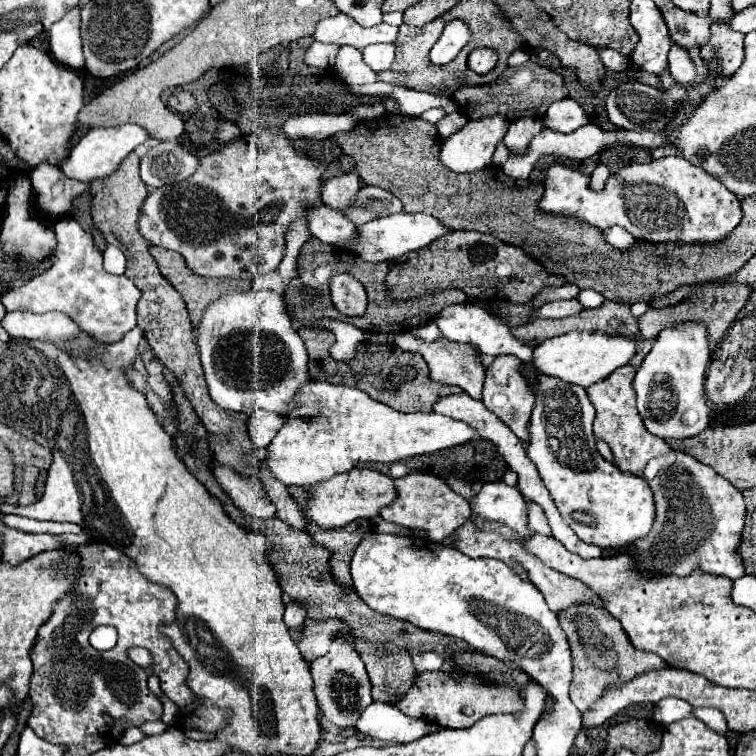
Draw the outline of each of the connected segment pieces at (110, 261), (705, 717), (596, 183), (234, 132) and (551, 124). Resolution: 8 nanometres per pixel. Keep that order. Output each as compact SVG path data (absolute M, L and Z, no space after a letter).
M109 245L105 249L103 257L105 257L105 271L115 273L115 275L123 275L125 273L125 255L119 249Z
M707 707L707 709L693 709L695 717L701 719L711 731L715 733L721 733L721 735L727 735L729 733L729 727L727 727L727 721L723 717L723 713L719 709L713 709L713 707Z
M603 163L597 165L597 169L595 169L593 175L591 175L591 183L589 183L591 189L593 189L593 191L603 191L607 177L609 177L609 169L607 169Z
M221 121L215 129L215 137L221 141L221 143L229 143L229 141L235 141L241 137L241 129L231 123L231 121Z
M555 101L547 109L547 119L545 119L549 129L561 131L561 133L571 133L587 123L587 113L577 101Z

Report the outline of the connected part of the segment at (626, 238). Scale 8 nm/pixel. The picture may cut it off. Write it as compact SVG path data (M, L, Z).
M621 227L605 229L603 235L605 235L605 239L609 241L609 245L613 245L615 249L629 249L629 245L637 243L637 239L631 237L629 233L625 233L625 229L621 229Z

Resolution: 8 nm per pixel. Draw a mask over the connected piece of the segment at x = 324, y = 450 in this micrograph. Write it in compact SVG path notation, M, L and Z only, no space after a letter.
M325 381L303 385L301 407L291 409L283 417L285 429L267 447L267 467L285 485L309 485L337 473L347 473L357 463L395 463L479 437L463 421L437 413L401 413L359 389Z

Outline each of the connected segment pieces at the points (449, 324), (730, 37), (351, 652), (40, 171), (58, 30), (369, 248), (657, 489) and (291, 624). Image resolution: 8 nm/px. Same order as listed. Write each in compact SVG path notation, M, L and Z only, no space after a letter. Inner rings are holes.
M461 303L455 307L451 305L449 309L443 309L439 313L437 325L449 341L471 343L471 345L479 347L485 365L489 365L499 355L513 355L513 357L521 359L523 363L531 363L531 359L533 359L533 349L521 345L521 341L517 341L505 325L501 325L499 321L493 321L493 317L489 317L489 313L485 313L485 309L481 309L481 305L473 305L473 303Z
M713 23L711 25L711 37L699 49L701 59L705 61L709 73L715 71L719 77L731 77L741 67L741 61L743 61L743 37L745 35L733 31L727 23Z
M333 641L331 649L325 657L311 661L311 675L315 679L315 695L321 705L323 717L337 727L353 727L361 713L367 709L371 699L371 685L369 675L365 673L365 665L359 657L359 653L353 649L353 645L345 645L341 641Z
M41 163L31 171L31 185L37 207L49 217L63 217L71 211L73 199L87 191L87 185L63 175L55 165Z
M73 7L61 21L57 21L51 31L49 31L49 43L51 43L51 53L55 61L71 67L71 69L81 69L83 67L83 51L81 51L81 35L79 35L79 25L81 25L81 15L79 7Z
M395 213L389 217L381 217L381 219L373 219L369 223L365 223L363 227L359 227L357 231L357 239L353 243L347 245L349 251L357 253L363 261L369 263L379 263L379 261L393 261L403 257L409 251L419 251L425 245L431 245L435 239L445 237L447 233L451 233L451 227L445 227L441 221L437 221L431 215L425 213Z
M623 365L605 381L591 385L587 393L597 411L593 433L609 445L615 465L621 471L635 473L637 477L645 477L645 469L651 465L647 483L655 499L655 523L645 537L633 543L631 557L635 559L635 567L651 575L687 577L701 569L703 573L723 575L729 579L743 577L745 565L737 555L745 523L745 501L741 491L711 467L687 453L671 449L665 441L653 437L645 429L635 407L633 377L635 367Z
M285 599L285 623L289 629L295 629L295 631L301 631L303 627L303 621L305 621L305 607L303 605L297 605L295 601L289 601Z

